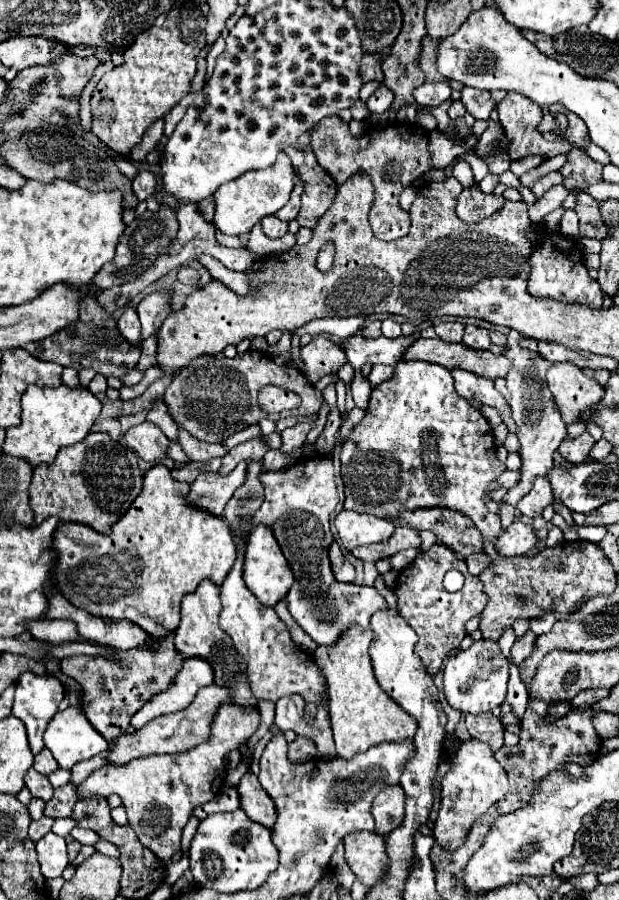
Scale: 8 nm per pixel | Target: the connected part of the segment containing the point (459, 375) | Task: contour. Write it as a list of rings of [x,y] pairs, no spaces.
[[[452,371],[456,381],[456,393],[466,401],[476,401],[478,405],[492,405],[500,411],[504,423],[510,431],[516,431],[514,421],[510,419],[510,407],[506,405],[504,397],[496,391],[494,381],[490,379],[478,379],[476,375],[470,375],[468,371]]]

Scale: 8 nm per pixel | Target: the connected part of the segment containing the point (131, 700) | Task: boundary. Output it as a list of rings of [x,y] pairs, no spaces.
[[[166,635],[164,639],[150,639],[150,649],[130,649],[114,653],[120,655],[120,663],[108,661],[102,657],[74,655],[64,657],[60,661],[60,671],[72,679],[76,679],[82,687],[82,711],[86,713],[90,725],[110,743],[112,739],[126,733],[130,725],[130,717],[142,709],[158,691],[170,687],[174,675],[178,673],[178,665],[182,665],[182,657],[174,651],[174,635]]]

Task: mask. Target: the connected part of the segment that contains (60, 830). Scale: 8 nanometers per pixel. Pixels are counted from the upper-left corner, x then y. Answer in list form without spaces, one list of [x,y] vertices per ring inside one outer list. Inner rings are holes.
[[[66,817],[66,819],[56,819],[54,825],[52,825],[52,833],[60,835],[60,837],[66,837],[74,827],[76,827],[76,825],[74,825],[74,821],[72,821],[70,817]]]

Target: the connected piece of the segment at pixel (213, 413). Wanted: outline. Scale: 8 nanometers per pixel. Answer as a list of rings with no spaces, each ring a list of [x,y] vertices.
[[[258,351],[238,353],[234,359],[226,359],[224,355],[202,355],[202,359],[192,361],[186,371],[180,371],[172,379],[164,393],[164,403],[176,425],[188,431],[192,437],[204,443],[222,443],[230,435],[266,417],[258,405],[258,391],[270,383],[290,389],[302,397],[298,417],[310,417],[318,413],[322,405],[322,393],[316,391],[292,365],[276,365]]]

